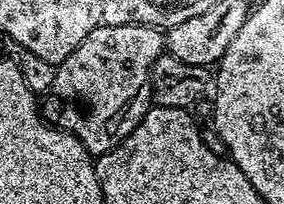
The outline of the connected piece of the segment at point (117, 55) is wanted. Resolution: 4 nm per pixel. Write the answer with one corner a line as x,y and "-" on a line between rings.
132,23
91,29
79,49
56,64
57,76
51,92
57,110
56,126
75,136
94,157
118,147
149,112
153,66
163,54
165,36
156,27

